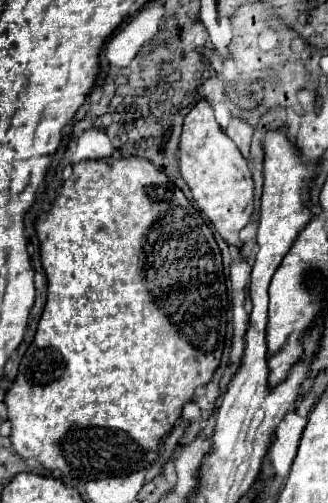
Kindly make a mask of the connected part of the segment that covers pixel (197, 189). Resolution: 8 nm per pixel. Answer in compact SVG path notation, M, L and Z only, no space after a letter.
M206 99L194 103L194 107L184 119L178 157L180 157L180 175L190 187L199 211L209 219L228 245L240 247L242 243L238 239L238 231L250 221L250 215L254 211L252 173L240 149L216 123L212 105Z

